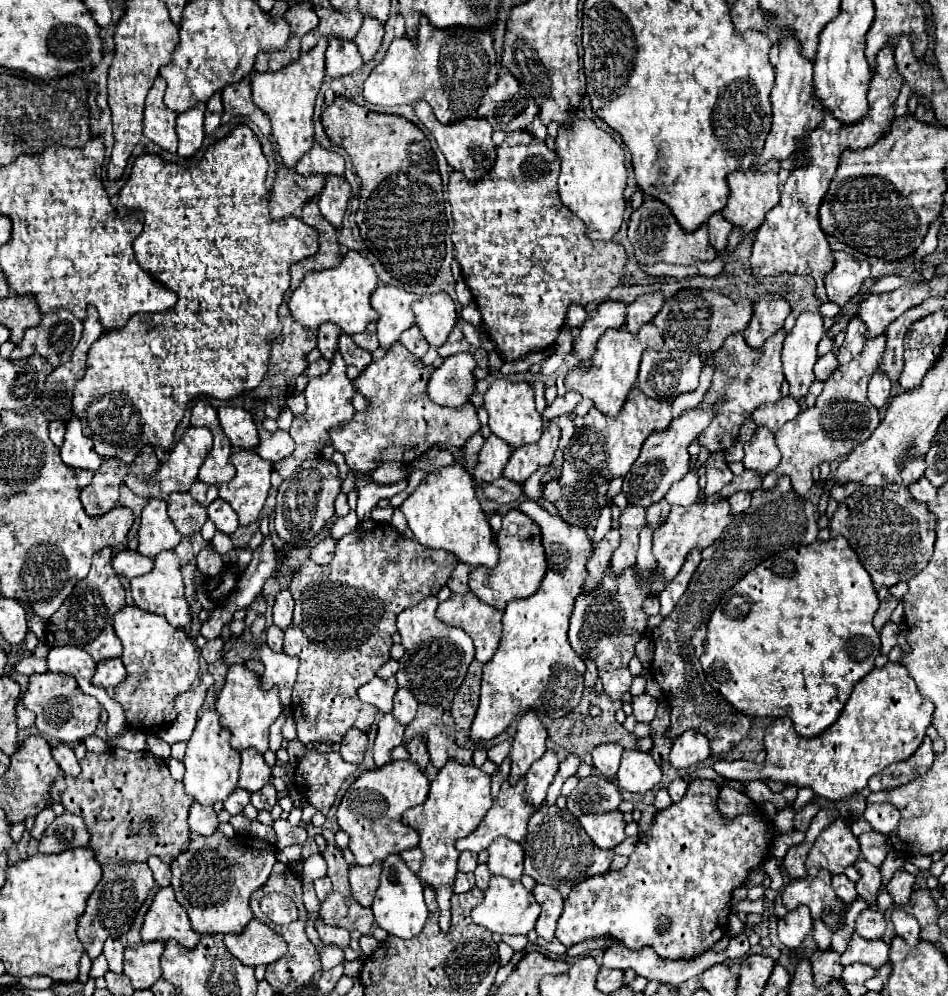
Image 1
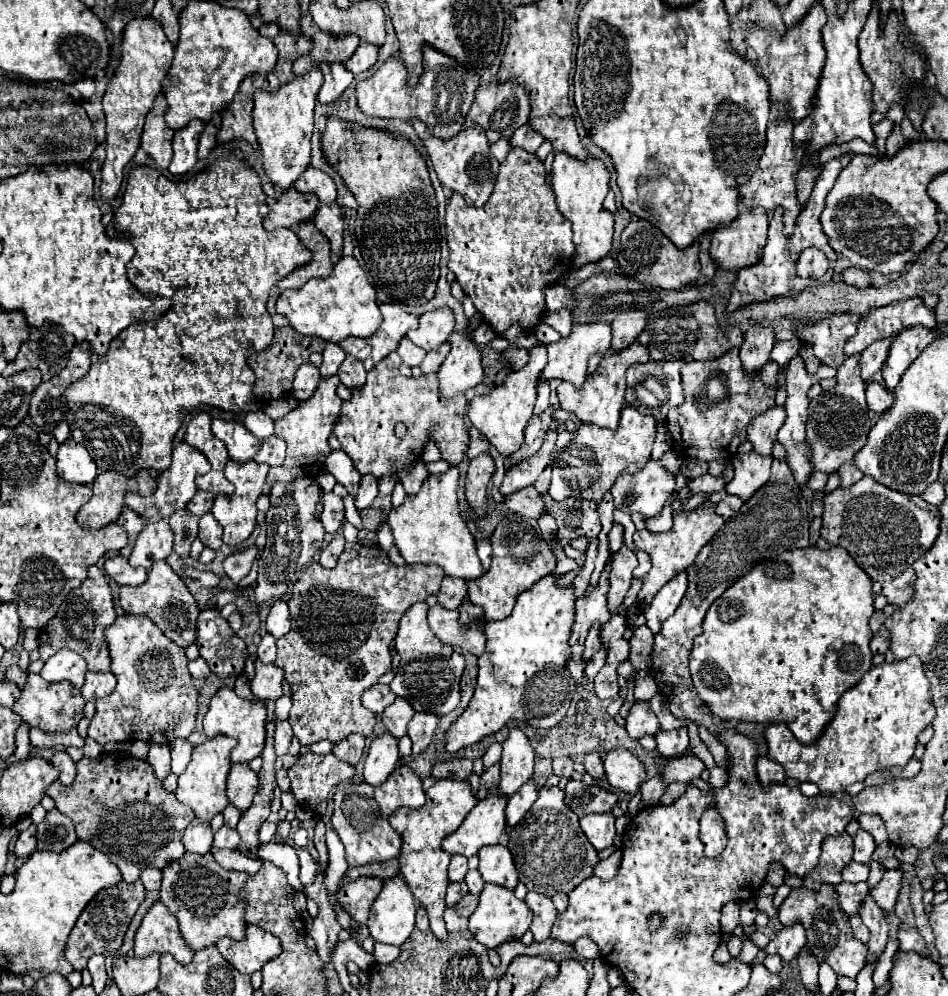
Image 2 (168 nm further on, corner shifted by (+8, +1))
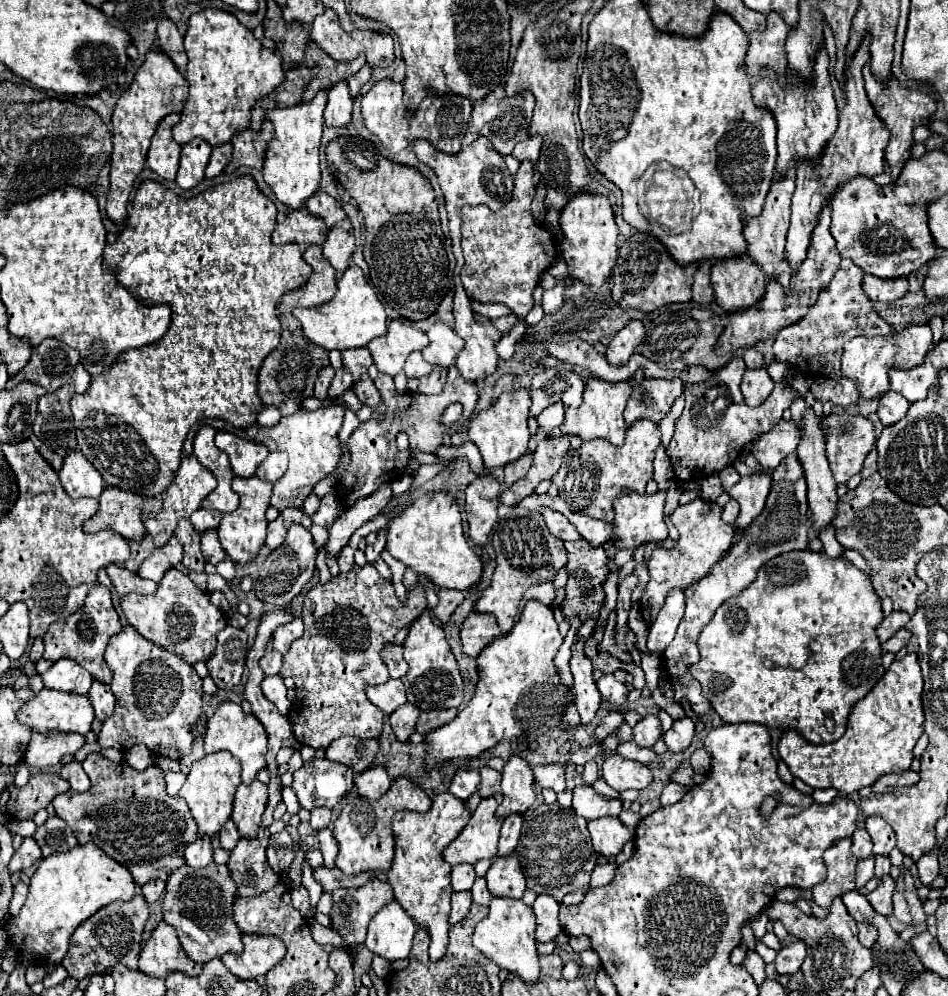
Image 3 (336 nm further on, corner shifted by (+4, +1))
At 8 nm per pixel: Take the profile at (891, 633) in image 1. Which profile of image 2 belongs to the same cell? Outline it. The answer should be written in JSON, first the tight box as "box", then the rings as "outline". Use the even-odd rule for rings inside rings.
{"box":[871,627,891,653],"outline":[[[881,627],[881,631],[875,633],[871,639],[871,651],[873,653],[887,653],[889,645],[891,645],[891,633],[887,631],[887,627]]]}

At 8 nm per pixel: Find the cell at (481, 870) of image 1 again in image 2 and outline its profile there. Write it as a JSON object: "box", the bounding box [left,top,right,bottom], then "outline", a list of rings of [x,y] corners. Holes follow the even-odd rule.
{"box":[465,871,485,895],"outline":[[[469,871],[465,877],[465,883],[469,887],[469,893],[473,893],[473,895],[479,895],[483,891],[483,885],[485,885],[483,877],[477,871]]]}

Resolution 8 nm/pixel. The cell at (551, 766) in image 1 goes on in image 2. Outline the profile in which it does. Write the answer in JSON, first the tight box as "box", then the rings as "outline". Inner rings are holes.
{"box":[505,781,537,827],"outline":[[[529,781],[507,803],[507,809],[505,809],[507,827],[515,827],[523,819],[523,815],[529,811],[529,807],[535,803],[535,799],[537,799],[537,789],[533,781]]]}

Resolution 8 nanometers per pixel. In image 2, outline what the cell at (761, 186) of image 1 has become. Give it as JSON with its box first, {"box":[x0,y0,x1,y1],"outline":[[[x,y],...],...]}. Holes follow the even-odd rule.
{"box":[709,207,769,273],"outline":[[[743,207],[739,217],[731,225],[719,227],[717,231],[711,233],[709,255],[711,255],[713,263],[719,269],[723,269],[725,273],[727,271],[735,271],[737,273],[743,267],[753,267],[755,263],[759,263],[759,255],[763,255],[763,247],[767,243],[767,227],[769,227],[767,213],[761,207],[753,207],[753,209]]]}

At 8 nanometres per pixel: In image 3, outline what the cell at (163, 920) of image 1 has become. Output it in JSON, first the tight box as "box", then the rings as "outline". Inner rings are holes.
{"box":[139,921,201,979],"outline":[[[161,921],[151,937],[145,941],[141,957],[139,957],[139,971],[165,979],[171,971],[183,971],[185,975],[199,975],[201,965],[193,959],[187,959],[175,929]]]}

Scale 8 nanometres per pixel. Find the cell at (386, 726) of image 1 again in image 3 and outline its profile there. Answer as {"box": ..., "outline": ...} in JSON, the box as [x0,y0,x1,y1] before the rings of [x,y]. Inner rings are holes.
{"box":[355,765,391,799],"outline":[[[373,765],[371,769],[367,769],[363,773],[357,773],[355,775],[355,785],[357,785],[357,789],[359,789],[359,793],[363,797],[379,799],[391,787],[391,779],[389,779],[387,767]]]}

